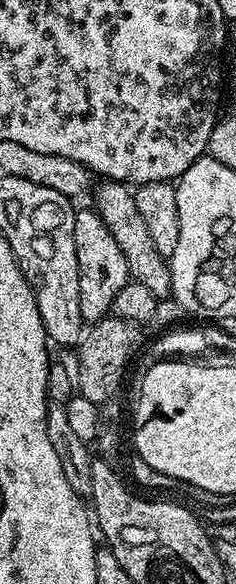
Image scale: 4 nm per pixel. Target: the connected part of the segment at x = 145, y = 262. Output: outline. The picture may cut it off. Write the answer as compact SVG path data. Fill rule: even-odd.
M103 180L98 184L100 186L97 188L95 186L93 190L93 193L95 192L93 208L101 216L101 220L105 220L109 232L113 232L113 240L117 240L117 248L125 252L128 275L134 281L145 284L145 288L149 288L149 292L153 292L155 298L166 299L171 292L171 268L168 259L163 258L161 252L157 252L153 238L149 236L149 227L146 226L145 219L137 209L134 193L121 182Z

